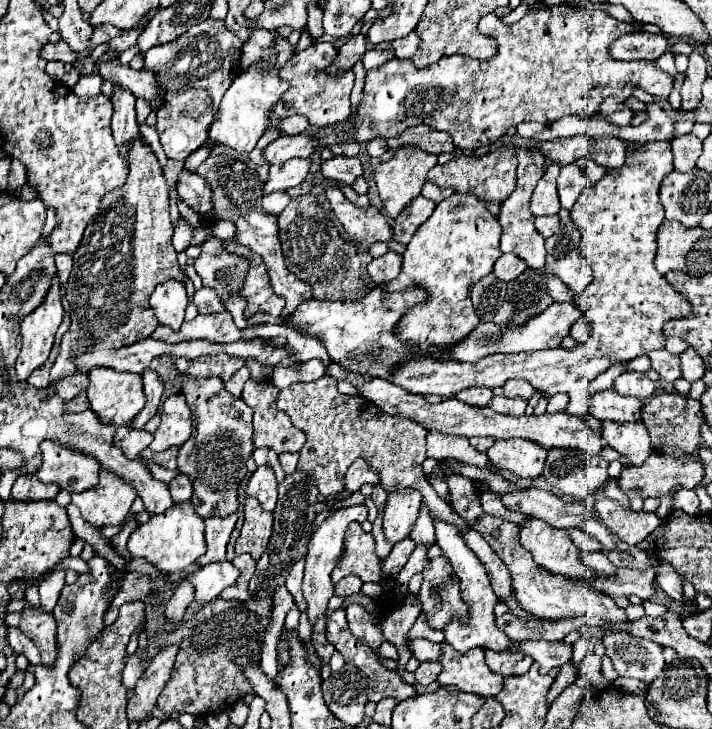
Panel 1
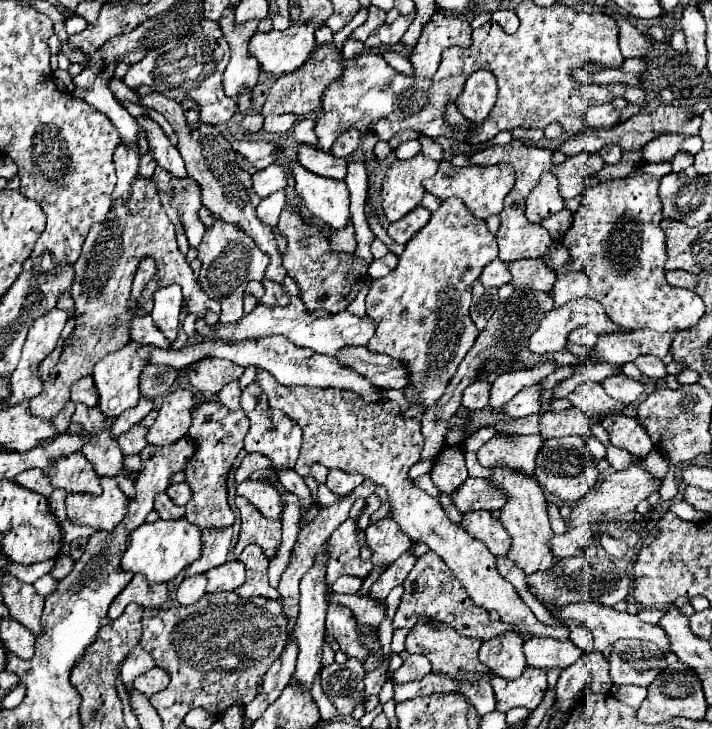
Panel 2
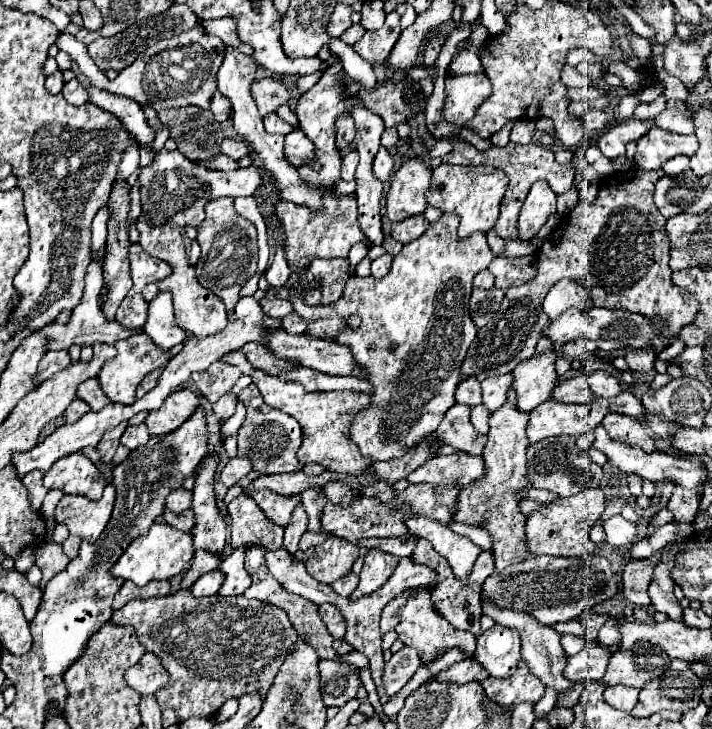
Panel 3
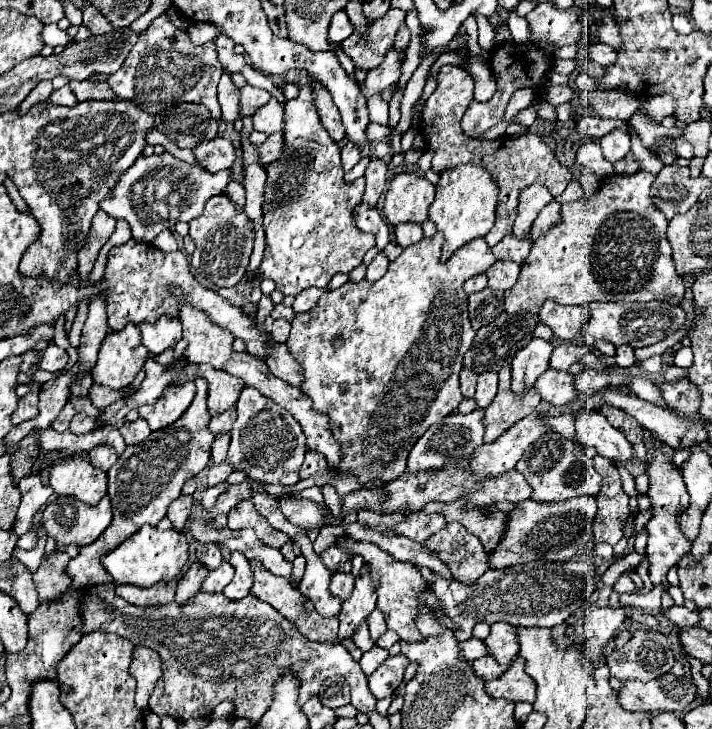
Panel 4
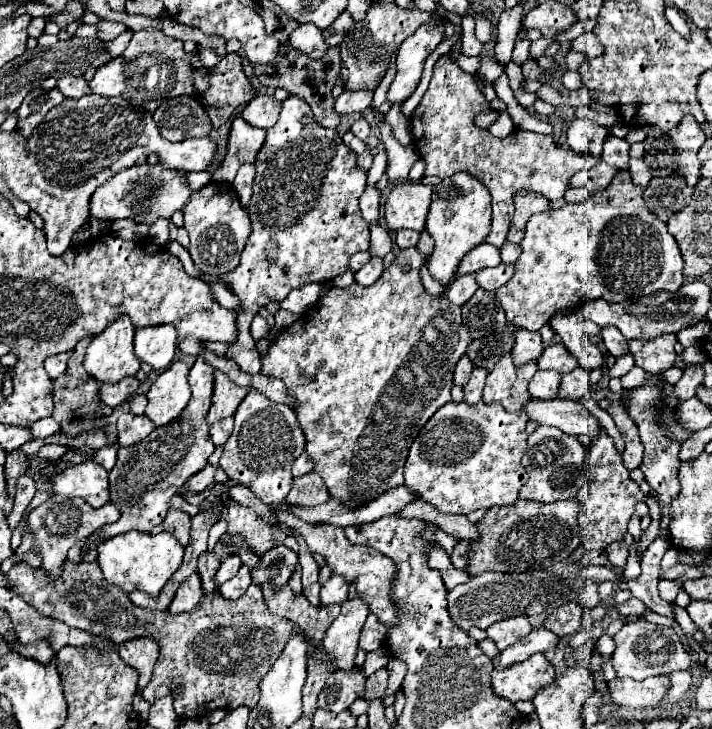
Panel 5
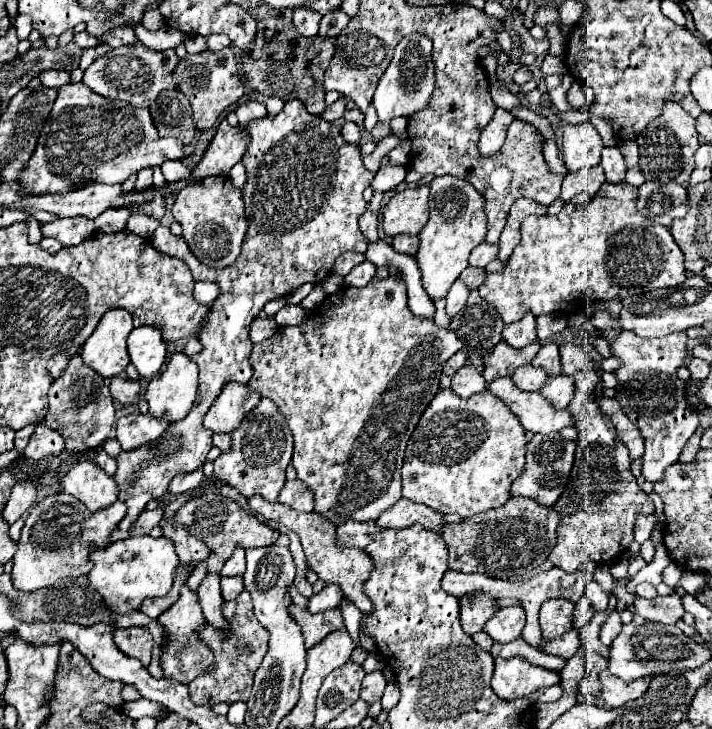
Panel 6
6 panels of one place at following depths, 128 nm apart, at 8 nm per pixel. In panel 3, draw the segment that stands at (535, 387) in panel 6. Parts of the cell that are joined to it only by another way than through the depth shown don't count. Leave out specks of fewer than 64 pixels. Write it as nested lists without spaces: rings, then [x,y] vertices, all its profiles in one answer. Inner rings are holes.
[[[576,376],[558,384],[552,392],[552,398],[570,404],[592,404],[596,400],[596,394],[592,392],[586,376]]]

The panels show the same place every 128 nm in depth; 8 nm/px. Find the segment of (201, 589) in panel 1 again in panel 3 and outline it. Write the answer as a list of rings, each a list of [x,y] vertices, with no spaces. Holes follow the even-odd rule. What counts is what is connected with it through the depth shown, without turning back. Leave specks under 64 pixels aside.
[[[236,548],[228,558],[224,558],[218,570],[224,574],[224,582],[218,590],[220,596],[244,594],[248,584],[252,584],[252,578],[244,570],[244,548]]]

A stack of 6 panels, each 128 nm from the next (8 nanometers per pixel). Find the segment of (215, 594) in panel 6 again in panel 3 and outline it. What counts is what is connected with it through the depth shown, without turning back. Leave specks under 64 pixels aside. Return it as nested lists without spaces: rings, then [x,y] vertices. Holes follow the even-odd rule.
[[[214,448],[206,454],[206,458],[196,468],[196,482],[194,482],[194,500],[192,510],[196,516],[196,524],[192,528],[194,548],[196,550],[210,550],[220,554],[226,544],[226,518],[216,506],[214,494],[214,474],[218,468],[220,458],[214,454]]]

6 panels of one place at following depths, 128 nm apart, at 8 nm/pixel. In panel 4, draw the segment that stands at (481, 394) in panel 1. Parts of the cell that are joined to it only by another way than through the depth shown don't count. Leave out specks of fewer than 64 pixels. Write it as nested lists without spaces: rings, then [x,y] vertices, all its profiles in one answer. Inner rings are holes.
[[[462,368],[462,372],[460,372],[460,388],[462,388],[462,396],[464,398],[474,398],[476,378],[478,378],[478,374],[474,374],[472,370]]]

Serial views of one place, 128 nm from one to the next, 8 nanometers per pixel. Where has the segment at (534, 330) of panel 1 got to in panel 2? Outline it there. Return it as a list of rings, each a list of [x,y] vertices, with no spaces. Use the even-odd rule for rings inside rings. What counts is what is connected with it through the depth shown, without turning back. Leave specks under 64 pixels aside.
[[[584,296],[576,298],[560,308],[550,310],[542,320],[538,330],[528,338],[528,350],[536,354],[546,354],[546,352],[556,352],[566,348],[566,338],[568,334],[582,326],[588,324],[598,336],[606,336],[610,332],[620,332],[624,330],[616,328],[608,316],[604,314],[604,308],[596,304],[596,300]]]

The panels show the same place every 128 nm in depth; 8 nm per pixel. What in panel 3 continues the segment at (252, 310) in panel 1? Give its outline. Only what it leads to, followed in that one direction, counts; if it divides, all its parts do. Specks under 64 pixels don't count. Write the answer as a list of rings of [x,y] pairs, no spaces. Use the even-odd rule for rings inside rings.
[[[268,288],[266,290],[266,296],[260,300],[260,306],[266,310],[266,312],[272,312],[272,316],[276,318],[284,318],[286,314],[290,314],[294,308],[290,304],[290,300],[284,300],[276,294],[274,288]]]

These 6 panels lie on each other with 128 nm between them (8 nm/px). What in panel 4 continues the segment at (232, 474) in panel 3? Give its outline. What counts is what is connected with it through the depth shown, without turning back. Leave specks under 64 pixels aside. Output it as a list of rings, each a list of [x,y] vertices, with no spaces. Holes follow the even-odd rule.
[[[222,462],[222,464],[216,464],[208,470],[208,486],[216,486],[220,482],[226,482],[226,478],[234,472],[234,468],[228,464],[228,462]]]

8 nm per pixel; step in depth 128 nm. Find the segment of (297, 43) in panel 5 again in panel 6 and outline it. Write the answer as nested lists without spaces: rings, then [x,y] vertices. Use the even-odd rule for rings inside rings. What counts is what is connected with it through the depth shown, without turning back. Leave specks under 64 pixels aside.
[[[297,8],[293,11],[293,25],[298,34],[302,34],[304,38],[314,38],[318,34],[320,20],[322,20],[320,14],[312,14],[306,8]]]

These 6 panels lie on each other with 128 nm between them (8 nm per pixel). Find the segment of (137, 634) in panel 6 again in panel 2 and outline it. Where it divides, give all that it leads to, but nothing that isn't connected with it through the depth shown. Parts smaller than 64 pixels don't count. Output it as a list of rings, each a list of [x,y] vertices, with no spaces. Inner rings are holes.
[[[152,668],[150,672],[146,672],[146,674],[142,674],[142,676],[138,676],[138,678],[134,680],[134,688],[136,688],[138,692],[146,694],[148,698],[152,698],[154,694],[162,692],[168,684],[170,684],[170,676],[168,676],[168,672],[162,670],[162,668]]]

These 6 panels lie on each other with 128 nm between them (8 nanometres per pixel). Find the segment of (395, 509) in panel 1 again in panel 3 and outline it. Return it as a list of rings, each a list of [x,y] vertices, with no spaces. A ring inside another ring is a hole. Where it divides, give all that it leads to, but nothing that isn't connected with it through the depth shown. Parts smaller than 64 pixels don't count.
[[[370,548],[364,556],[364,568],[360,572],[360,584],[350,598],[360,598],[360,596],[376,592],[376,588],[380,588],[392,576],[398,560],[400,560],[398,556],[392,556],[380,548]]]

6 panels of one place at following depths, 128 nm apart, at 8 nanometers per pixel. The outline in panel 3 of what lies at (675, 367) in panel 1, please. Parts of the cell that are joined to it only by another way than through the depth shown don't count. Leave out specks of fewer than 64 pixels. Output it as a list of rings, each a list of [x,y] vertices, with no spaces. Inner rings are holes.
[[[652,350],[626,354],[626,362],[632,372],[650,372],[654,368],[654,360],[656,360],[656,354]]]

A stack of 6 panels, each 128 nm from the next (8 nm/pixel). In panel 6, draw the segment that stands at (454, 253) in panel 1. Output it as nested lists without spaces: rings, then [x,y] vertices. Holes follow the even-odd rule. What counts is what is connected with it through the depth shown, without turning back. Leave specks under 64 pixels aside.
[[[482,242],[476,250],[472,250],[468,262],[470,262],[472,266],[484,268],[484,266],[488,266],[492,260],[496,260],[496,258],[498,258],[498,246],[488,244],[488,242]],[[400,274],[388,276],[388,278],[374,278],[368,286],[364,288],[352,288],[352,286],[344,286],[340,288],[340,292],[328,296],[326,302],[322,302],[316,312],[310,312],[308,320],[300,326],[286,326],[286,328],[278,328],[274,336],[270,336],[268,340],[254,344],[250,362],[254,368],[254,374],[248,382],[248,386],[256,392],[260,392],[264,398],[270,398],[276,402],[276,406],[280,408],[280,412],[284,414],[292,434],[294,434],[294,456],[292,456],[292,466],[298,472],[298,478],[314,492],[314,512],[326,516],[332,524],[340,526],[346,520],[356,520],[356,522],[368,522],[368,520],[376,520],[384,510],[388,510],[392,504],[396,504],[402,498],[400,492],[400,468],[404,462],[404,450],[406,444],[420,420],[420,416],[424,414],[424,410],[428,408],[430,400],[438,394],[440,390],[440,378],[442,378],[442,366],[446,364],[446,360],[450,360],[460,348],[464,346],[464,342],[456,336],[454,330],[448,328],[440,328],[436,326],[436,322],[432,318],[422,318],[422,316],[414,316],[408,308],[408,296],[406,296],[406,284],[402,280]]]

